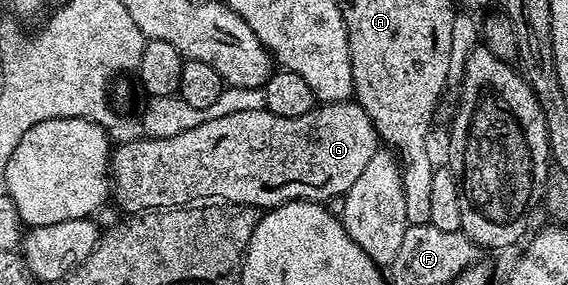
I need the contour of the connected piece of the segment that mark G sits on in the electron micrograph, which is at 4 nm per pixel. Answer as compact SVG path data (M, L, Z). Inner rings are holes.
M354 101L341 103L324 103L317 105L305 117L277 117L277 113L269 113L265 109L249 109L249 113L229 113L229 117L216 117L214 121L205 121L205 125L197 125L197 129L189 129L189 133L177 133L177 137L168 139L134 139L128 143L118 144L111 152L109 179L113 184L113 203L123 213L138 213L140 211L158 211L165 207L185 207L196 201L226 201L240 203L260 209L279 207L283 203L292 203L304 199L310 203L323 203L327 199L338 200L365 173L365 165L373 158L373 153L380 150L381 140L375 131L369 113L361 104Z

